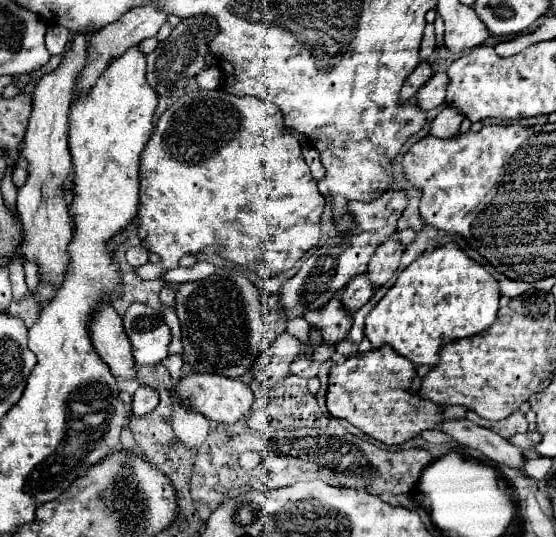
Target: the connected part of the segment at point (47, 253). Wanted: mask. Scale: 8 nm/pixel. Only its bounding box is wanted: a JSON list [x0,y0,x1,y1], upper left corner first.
[17,34,87,292]

